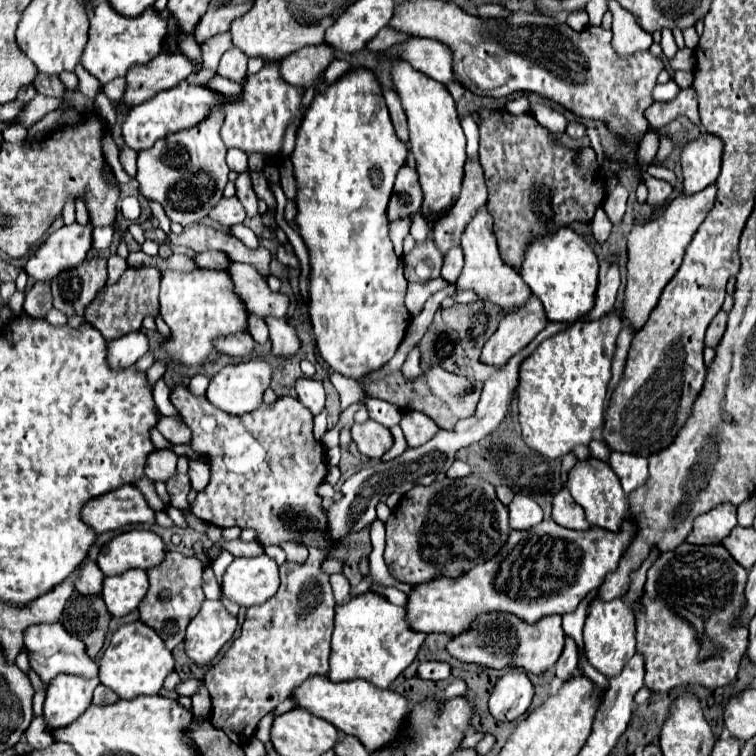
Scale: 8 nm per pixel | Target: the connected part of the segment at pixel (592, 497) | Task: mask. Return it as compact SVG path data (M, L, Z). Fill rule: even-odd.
M587 458L575 464L575 468L569 472L569 482L567 488L573 496L573 500L585 510L585 518L591 526L599 526L605 528L609 532L619 532L623 518L627 516L627 496L623 492L623 488L619 486L619 478L615 478L611 466L607 466L607 462L595 460L595 458Z

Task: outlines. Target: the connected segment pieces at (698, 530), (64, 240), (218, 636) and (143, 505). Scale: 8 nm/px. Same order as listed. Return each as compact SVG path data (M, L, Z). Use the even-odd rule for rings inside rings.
M729 502L695 518L695 526L687 538L689 544L719 544L737 526L737 508Z
M77 224L61 226L51 232L47 240L39 246L39 250L25 264L25 272L35 280L51 280L55 274L77 266L85 260L87 252L93 244L93 226Z
M203 600L201 610L187 626L185 650L195 664L209 664L225 642L233 638L237 618L231 616L221 600Z
M121 486L83 508L83 520L97 534L117 530L127 524L155 524L155 512L135 486Z

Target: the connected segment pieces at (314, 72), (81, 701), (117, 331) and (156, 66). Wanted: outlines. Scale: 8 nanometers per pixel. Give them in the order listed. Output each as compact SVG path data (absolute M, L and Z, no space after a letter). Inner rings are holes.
M327 44L307 46L283 58L283 62L279 62L279 74L291 86L319 88L319 76L327 70L333 60L335 52Z
M57 674L49 686L43 704L43 714L51 730L75 722L87 706L91 706L93 690L99 686L99 678L81 678L73 674Z
M153 266L143 268L127 268L117 284L103 286L97 298L87 306L85 320L95 326L105 340L117 340L123 336L123 330L141 330L141 322L145 316L159 316L159 282L161 272Z
M161 52L155 56L149 64L133 66L127 74L127 90L121 98L121 104L125 108L139 106L147 100L151 100L157 92L169 90L171 86L179 84L193 72L193 64L179 52L179 54L167 54Z

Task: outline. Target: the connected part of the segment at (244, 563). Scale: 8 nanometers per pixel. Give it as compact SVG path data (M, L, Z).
M267 554L235 558L223 576L223 596L239 606L255 606L269 600L279 588L279 570Z

